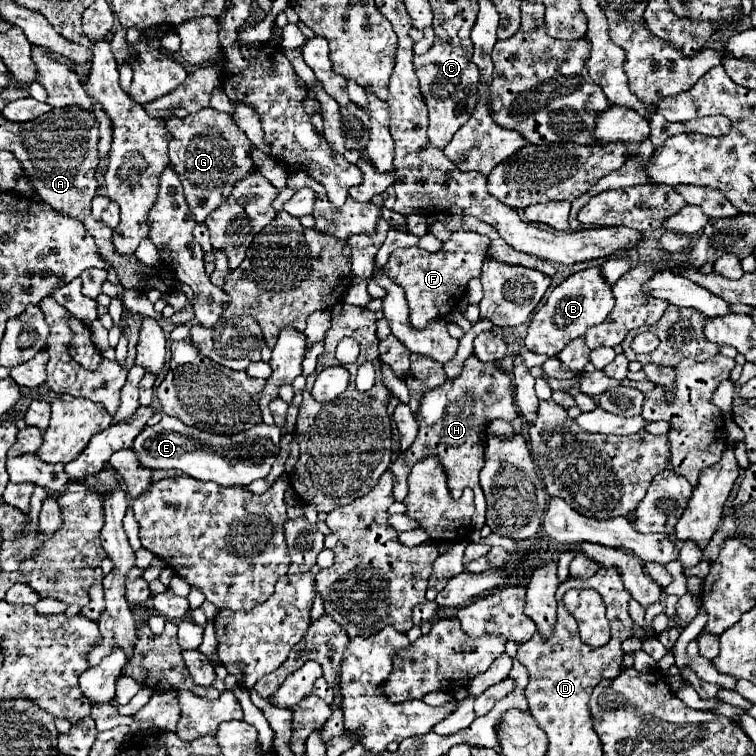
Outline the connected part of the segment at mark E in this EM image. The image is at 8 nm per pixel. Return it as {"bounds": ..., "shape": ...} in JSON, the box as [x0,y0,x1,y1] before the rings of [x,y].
{"bounds":[132,415,282,485],"shape":[[[164,415],[158,425],[154,425],[154,427],[146,425],[140,431],[140,435],[132,443],[132,451],[136,453],[138,463],[146,469],[152,469],[152,471],[182,471],[198,481],[214,481],[218,485],[250,485],[252,481],[262,479],[270,473],[274,457],[280,453],[280,447],[278,447],[280,435],[282,435],[282,427],[264,425],[264,423],[256,425],[254,429],[248,429],[246,433],[212,435],[212,433],[204,433],[194,427],[188,427],[182,421],[178,421],[176,417]]]}

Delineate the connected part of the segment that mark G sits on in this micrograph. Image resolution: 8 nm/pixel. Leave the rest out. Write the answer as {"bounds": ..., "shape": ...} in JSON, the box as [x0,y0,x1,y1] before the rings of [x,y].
{"bounds":[166,107,254,223],"shape":[[[204,107],[198,113],[190,113],[184,119],[170,117],[166,119],[166,129],[172,135],[170,141],[170,163],[172,169],[178,173],[186,203],[196,219],[202,223],[210,211],[218,209],[230,193],[236,181],[248,177],[254,171],[252,163],[252,141],[246,137],[244,131],[236,125],[230,113],[220,113],[212,107]]]}

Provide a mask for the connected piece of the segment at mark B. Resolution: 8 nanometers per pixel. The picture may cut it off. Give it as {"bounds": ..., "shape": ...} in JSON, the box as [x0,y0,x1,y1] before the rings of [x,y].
{"bounds":[524,267,614,357],"shape":[[[590,267],[584,271],[578,271],[564,279],[550,295],[544,307],[532,317],[528,335],[524,339],[526,349],[532,353],[544,353],[548,357],[558,355],[566,343],[574,341],[576,337],[582,337],[588,327],[594,327],[610,315],[614,307],[614,295],[610,283],[602,277],[598,267]]]}

